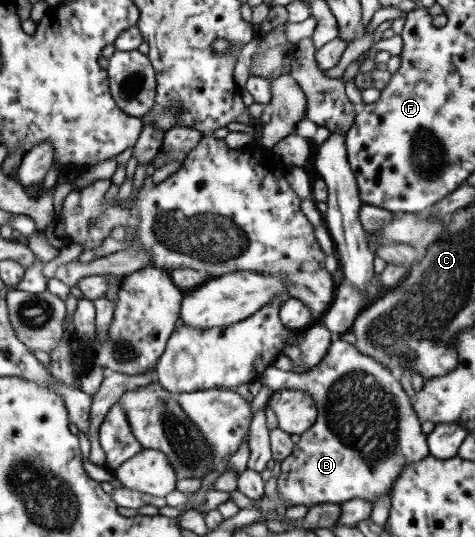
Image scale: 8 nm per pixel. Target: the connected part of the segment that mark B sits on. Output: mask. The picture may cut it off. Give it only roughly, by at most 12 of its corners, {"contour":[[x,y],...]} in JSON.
{"contour":[[332,341],[271,393],[317,409],[280,464],[289,507],[373,503],[428,455],[396,374]]}

